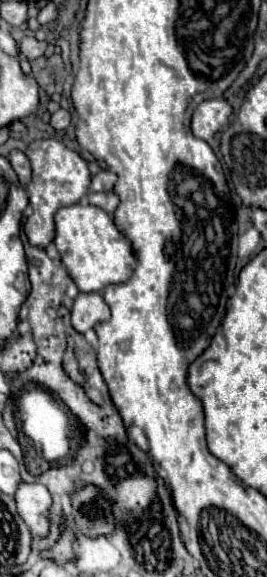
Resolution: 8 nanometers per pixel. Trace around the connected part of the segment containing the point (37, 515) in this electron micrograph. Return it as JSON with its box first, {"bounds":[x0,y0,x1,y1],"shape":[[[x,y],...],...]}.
{"bounds":[17,483,51,537],"shape":[[[21,483],[17,493],[17,511],[23,517],[23,521],[29,525],[31,533],[37,537],[49,535],[49,509],[51,509],[51,495],[47,487],[39,483]]]}

